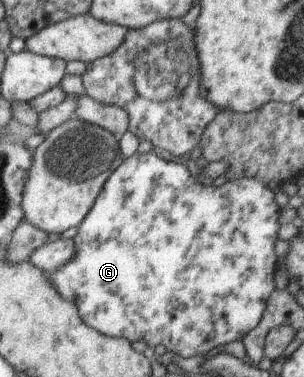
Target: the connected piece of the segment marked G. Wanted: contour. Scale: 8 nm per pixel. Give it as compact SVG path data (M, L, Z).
M153 150L143 154L135 152L109 174L87 215L81 220L76 235L72 237L74 255L69 262L49 275L50 282L58 289L60 296L76 305L78 315L84 324L102 332L104 336L123 336L132 342L140 340L153 348L156 345L163 345L166 351L187 358L207 353L229 341L241 340L261 321L266 303L273 291L273 271L277 261L273 253L273 241L278 228L277 215L282 209L277 209L277 205L273 203L273 193L257 177L229 179L215 187L200 185L200 178L193 177L192 170L191 165L170 162L166 156Z

